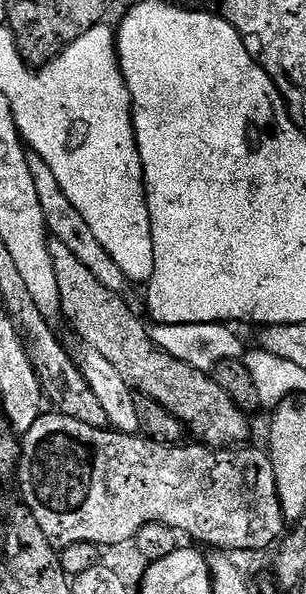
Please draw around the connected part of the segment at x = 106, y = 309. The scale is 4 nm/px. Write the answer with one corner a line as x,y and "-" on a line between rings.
50,237
49,251
51,264
55,264
55,280
59,280
64,319
77,329
88,349
105,357
137,394
151,396
151,400
163,404
190,435
197,437
194,439
198,443
214,448
233,448
250,441
250,415
215,384
213,377
156,346
150,327
141,323
140,316
124,302
124,297
105,288
62,240

